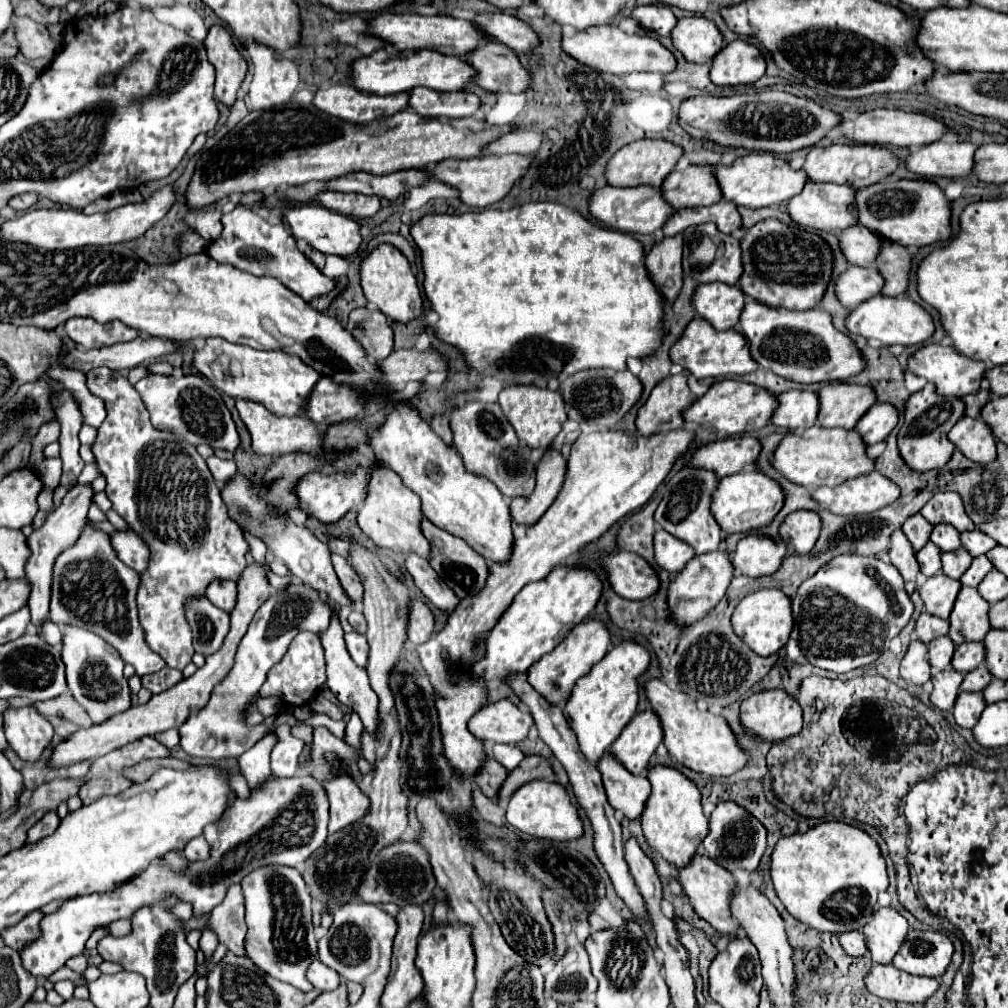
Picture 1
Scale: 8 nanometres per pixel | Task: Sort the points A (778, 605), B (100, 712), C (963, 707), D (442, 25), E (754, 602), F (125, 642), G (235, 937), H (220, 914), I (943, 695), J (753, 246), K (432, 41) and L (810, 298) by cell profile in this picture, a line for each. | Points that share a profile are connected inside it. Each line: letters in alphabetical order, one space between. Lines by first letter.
A E
B
C
D K
F
G H
I
J L

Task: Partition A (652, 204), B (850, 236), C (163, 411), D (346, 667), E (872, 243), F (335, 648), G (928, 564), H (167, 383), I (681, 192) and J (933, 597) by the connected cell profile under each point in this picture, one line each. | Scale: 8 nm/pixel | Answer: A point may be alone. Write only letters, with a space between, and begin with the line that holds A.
A
B E
C H
D F
G
I
J

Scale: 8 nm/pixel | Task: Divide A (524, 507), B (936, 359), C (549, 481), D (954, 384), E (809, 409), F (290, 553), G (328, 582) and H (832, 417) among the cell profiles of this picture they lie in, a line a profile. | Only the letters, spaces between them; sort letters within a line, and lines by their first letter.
A C
B D
E
F G
H

